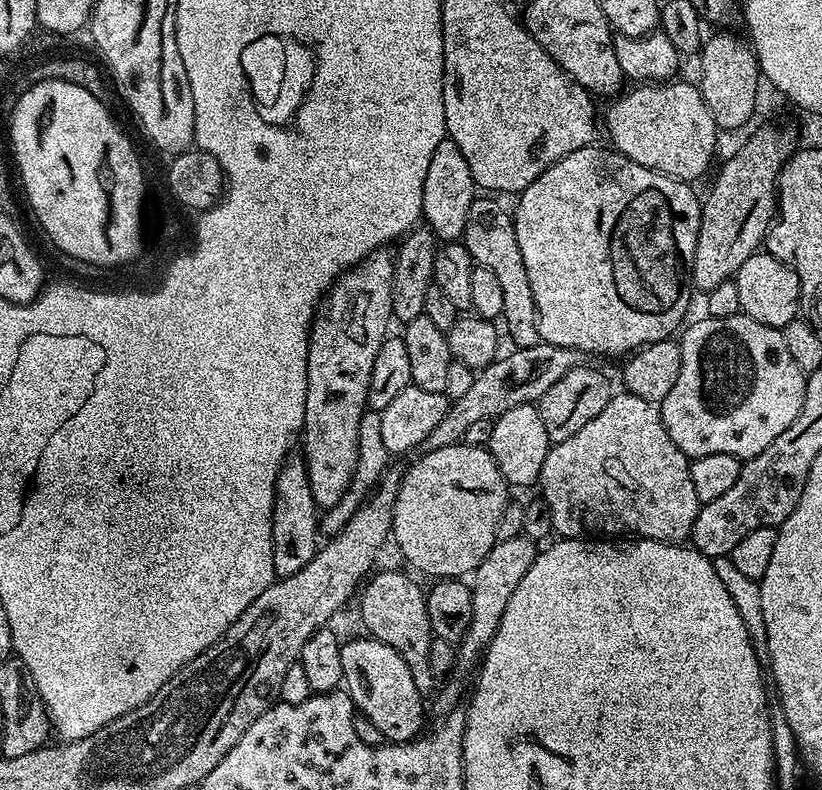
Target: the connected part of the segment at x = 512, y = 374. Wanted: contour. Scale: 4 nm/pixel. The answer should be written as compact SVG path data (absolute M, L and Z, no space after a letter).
M539 343L529 348L516 348L509 356L501 355L476 372L470 391L462 394L462 398L451 401L448 412L438 422L438 426L424 440L423 447L431 450L450 446L463 441L465 434L474 422L482 419L495 421L497 416L506 414L506 410L514 410L514 406L536 404L558 378L570 374L570 370L585 367L590 356L587 352L579 352L573 348L563 348L553 344Z

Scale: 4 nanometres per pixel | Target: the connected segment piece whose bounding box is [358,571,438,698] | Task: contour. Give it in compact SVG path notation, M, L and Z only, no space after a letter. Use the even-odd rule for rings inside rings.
M377 571L363 585L358 596L360 620L364 623L365 630L368 631L365 633L371 639L382 641L386 646L390 646L390 650L398 653L402 662L410 666L414 686L418 686L421 696L431 697L437 691L438 676L432 671L430 662L430 646L434 637L428 617L425 589L423 587L420 589L404 572L379 572Z

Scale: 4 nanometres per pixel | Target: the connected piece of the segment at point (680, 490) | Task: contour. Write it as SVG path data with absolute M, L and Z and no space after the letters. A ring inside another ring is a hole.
M623 390L617 391L610 402L606 402L602 414L598 418L590 418L574 438L566 438L566 442L552 444L546 454L546 462L540 471L538 488L544 491L544 500L548 503L548 516L552 519L552 524L556 527L556 536L560 538L580 538L585 534L599 534L604 538L616 538L619 532L628 532L633 537L641 540L660 540L663 544L680 544L684 539L691 537L694 518L700 513L700 499L698 494L694 494L694 482L690 482L690 460L674 446L670 434L660 417L660 409L657 405L646 402L646 398L638 398L634 394Z

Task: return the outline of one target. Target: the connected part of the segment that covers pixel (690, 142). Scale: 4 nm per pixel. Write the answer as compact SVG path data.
M644 82L633 87L636 88L633 92L625 91L619 99L612 102L617 104L612 104L608 108L608 136L613 140L611 143L615 151L626 158L647 168L653 168L656 172L664 172L676 180L696 182L696 179L712 164L712 155L716 152L718 129L706 102L700 96L699 87L695 83L676 83Z

